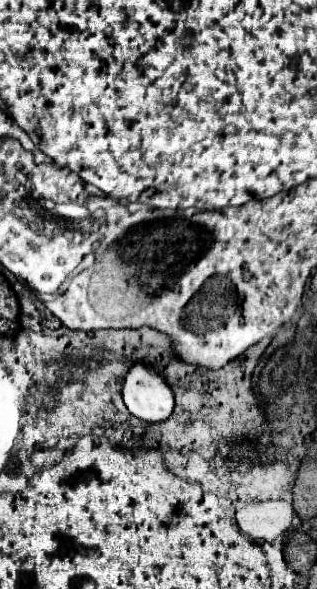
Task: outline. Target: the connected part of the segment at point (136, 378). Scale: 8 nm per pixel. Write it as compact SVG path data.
M132 366L122 388L124 404L132 416L144 422L164 422L174 410L174 394L162 376Z

